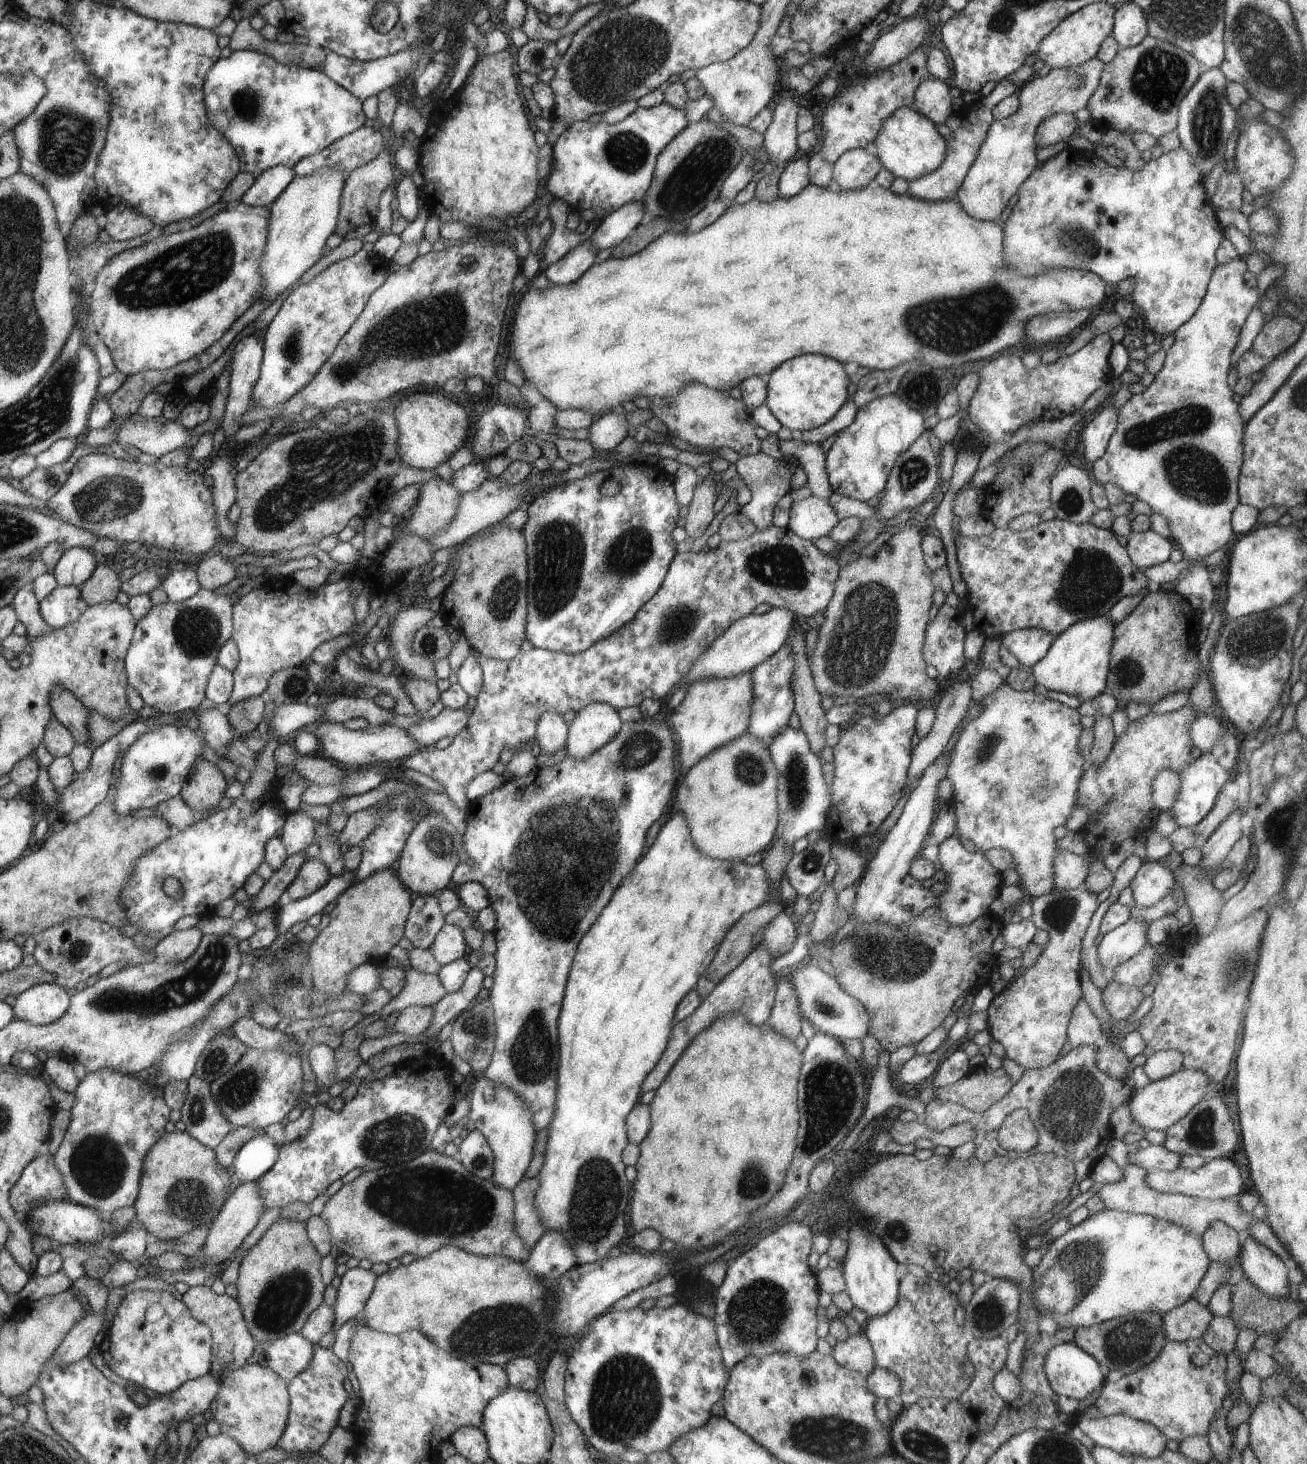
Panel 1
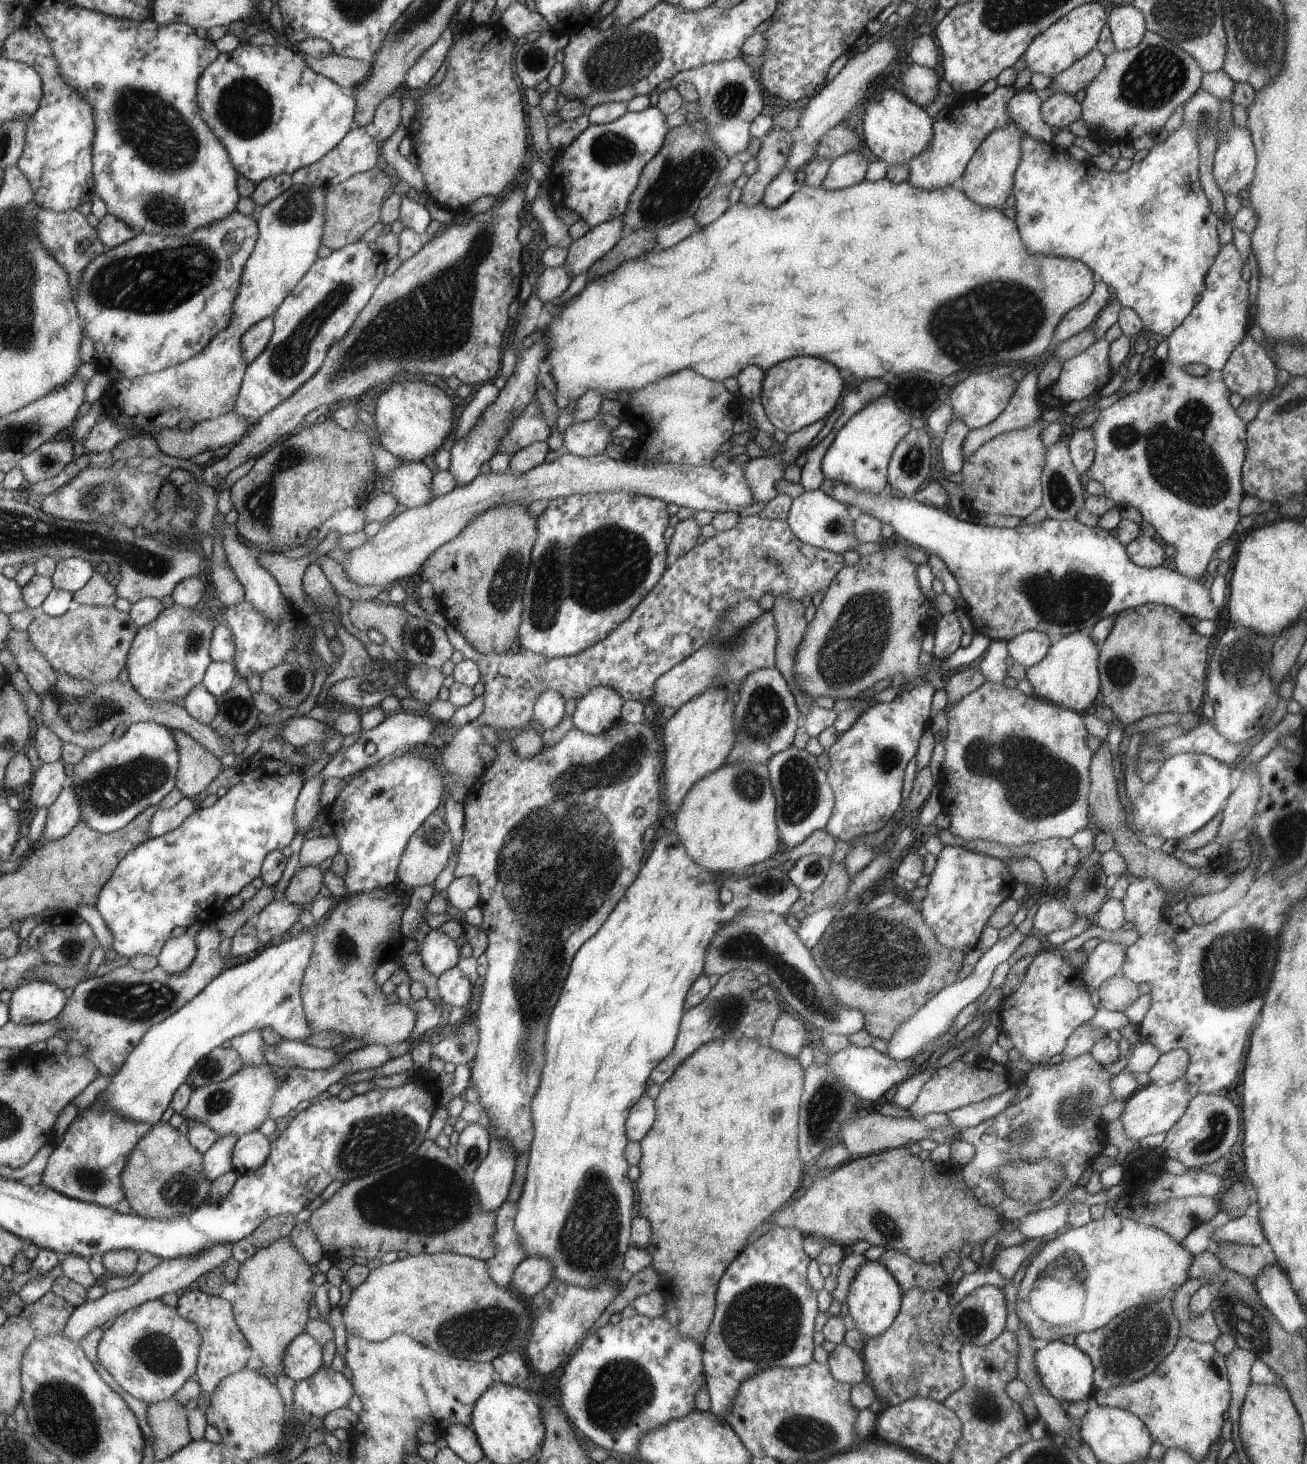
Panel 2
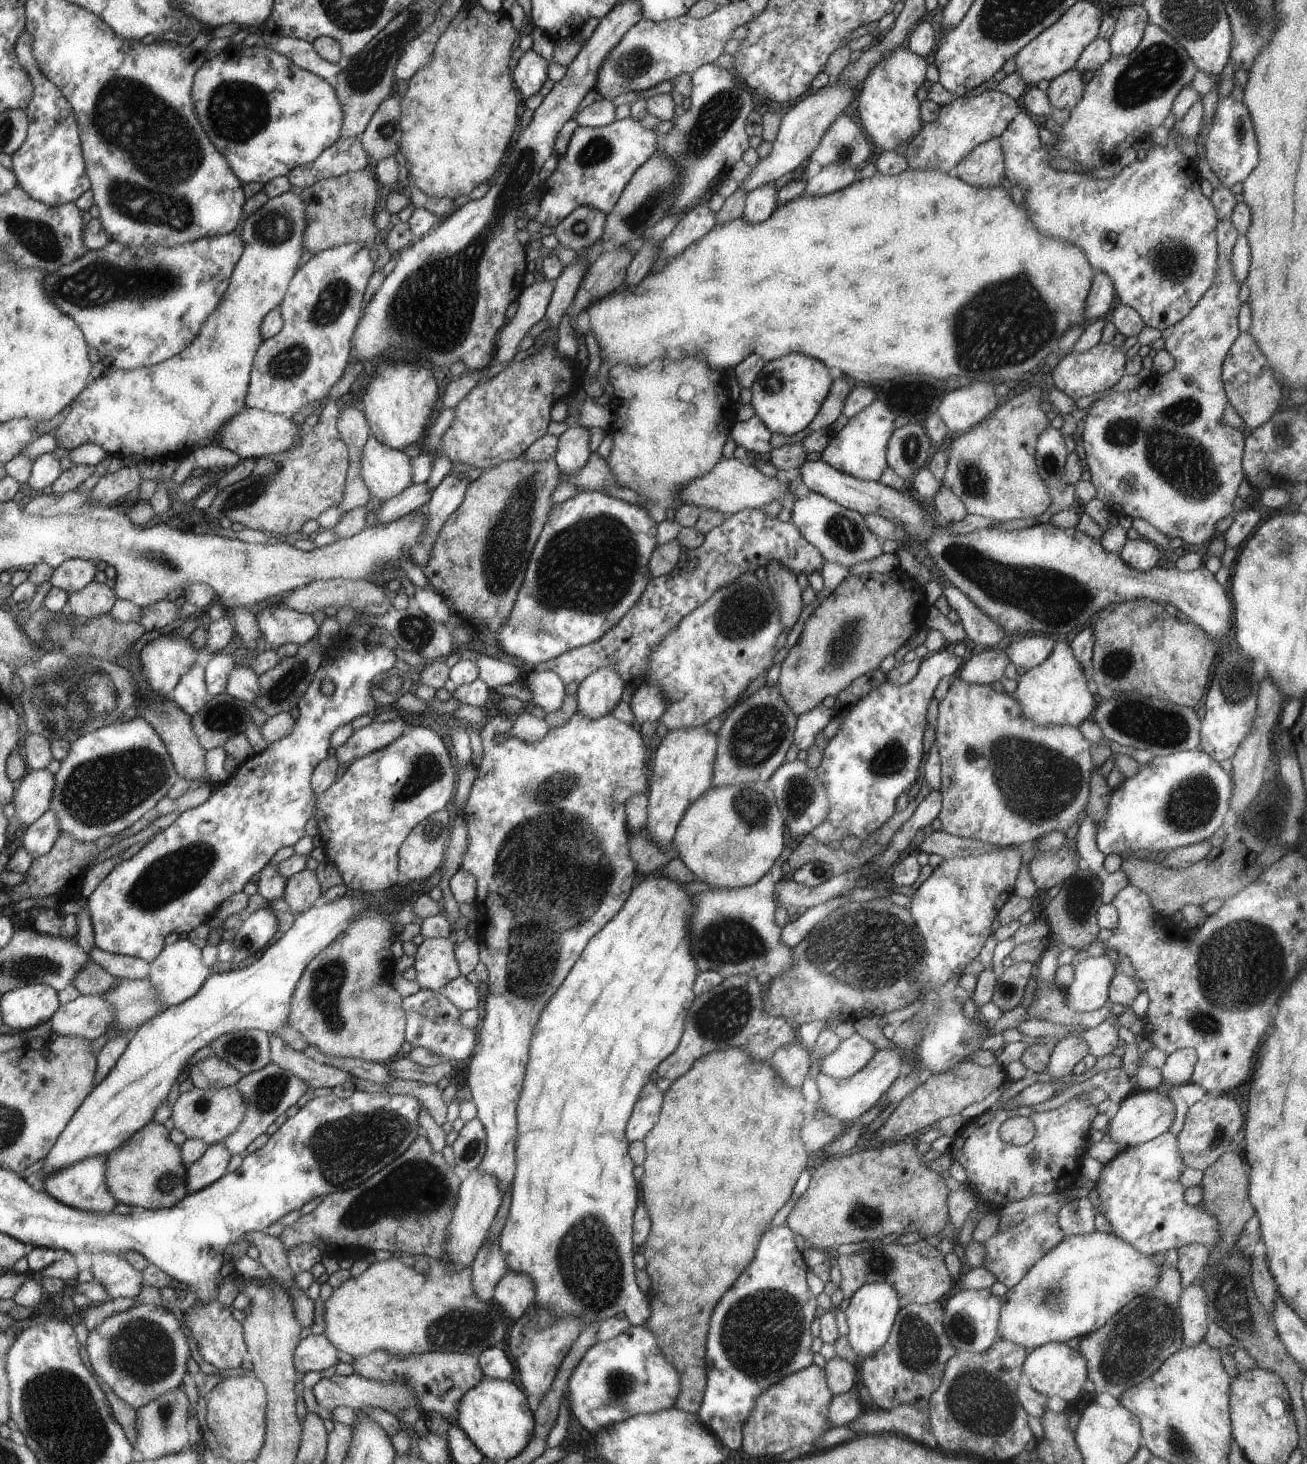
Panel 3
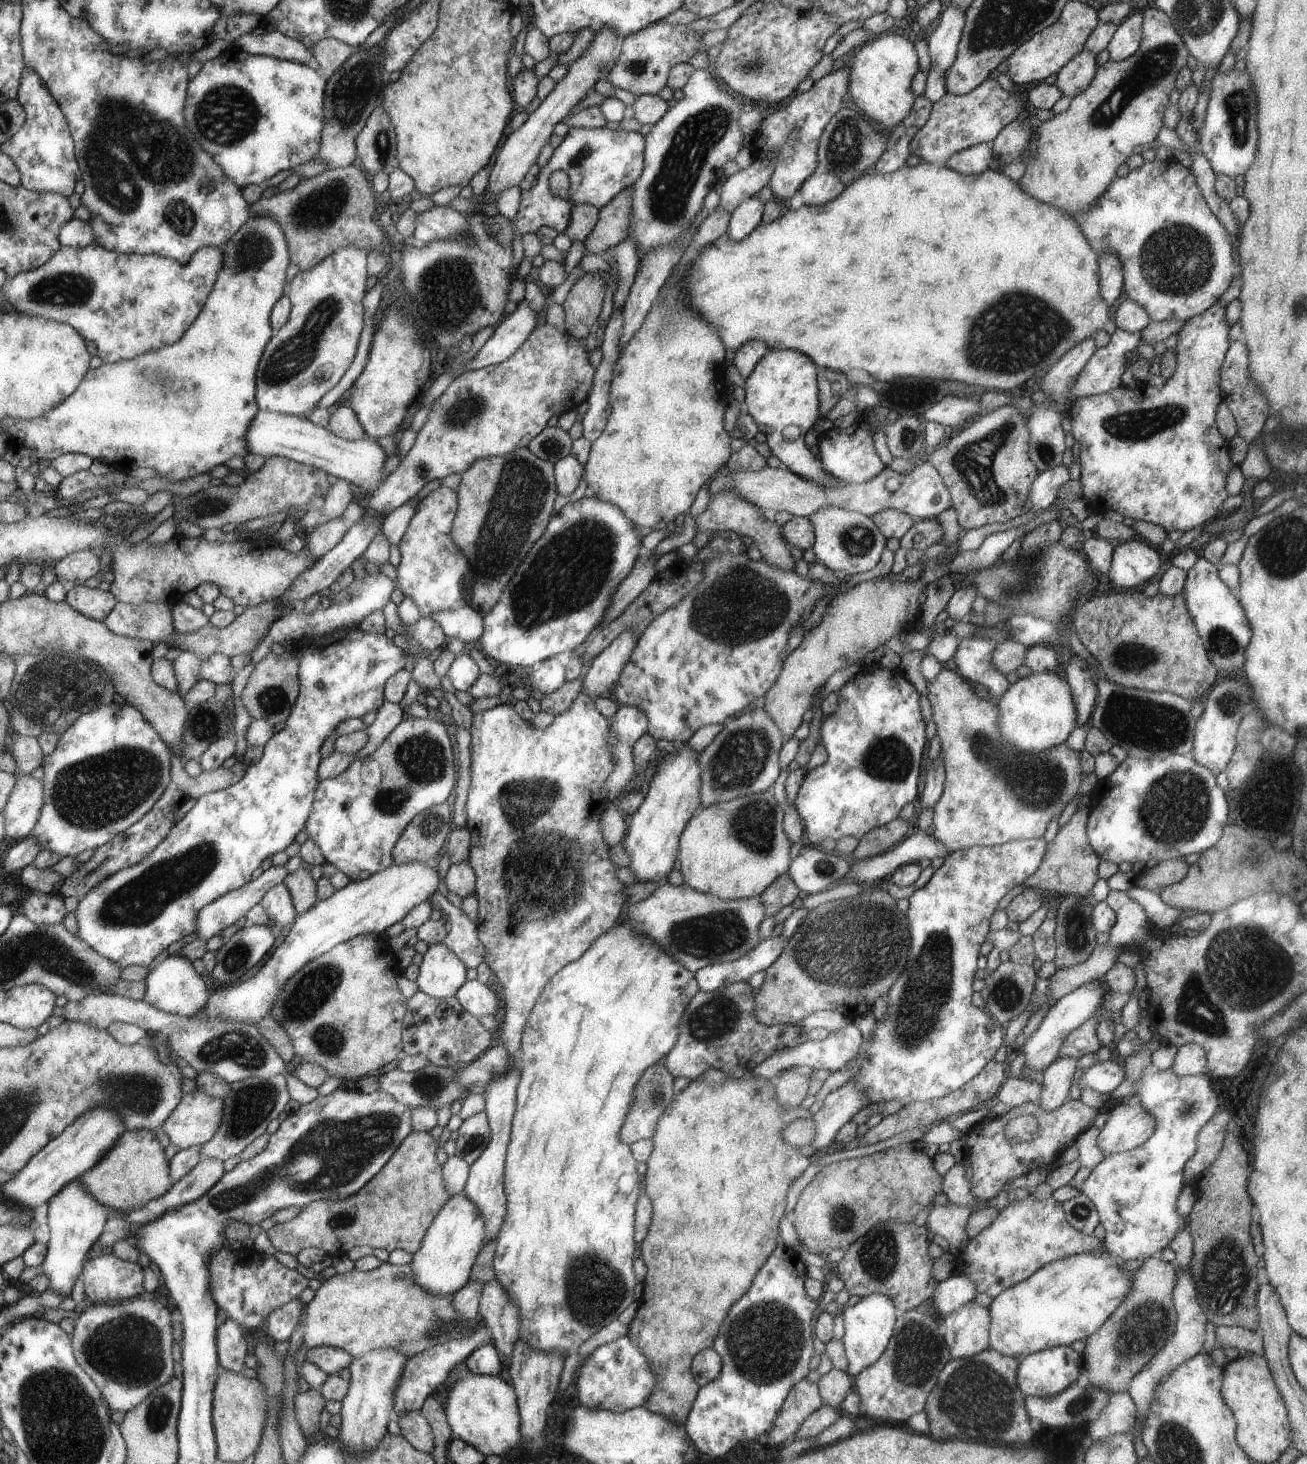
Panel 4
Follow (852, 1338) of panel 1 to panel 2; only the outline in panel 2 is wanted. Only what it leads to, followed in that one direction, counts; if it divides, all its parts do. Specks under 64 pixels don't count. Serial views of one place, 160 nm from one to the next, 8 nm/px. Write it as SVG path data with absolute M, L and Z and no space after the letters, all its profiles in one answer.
M846 1343L838 1345L830 1354L827 1361L832 1374L840 1382L848 1384L861 1383L868 1378L867 1363L862 1354L850 1348Z

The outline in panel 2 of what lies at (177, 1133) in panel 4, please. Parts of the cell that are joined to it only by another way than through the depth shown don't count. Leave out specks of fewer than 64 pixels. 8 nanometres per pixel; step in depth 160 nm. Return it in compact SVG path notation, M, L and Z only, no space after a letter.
M267 1061L256 1066L243 1065L226 1080L193 1089L188 1104L180 1114L187 1124L204 1121L219 1134L219 1138L229 1134L241 1137L258 1131L262 1123L270 1118L271 1106L280 1087L281 1078L276 1074L274 1065Z

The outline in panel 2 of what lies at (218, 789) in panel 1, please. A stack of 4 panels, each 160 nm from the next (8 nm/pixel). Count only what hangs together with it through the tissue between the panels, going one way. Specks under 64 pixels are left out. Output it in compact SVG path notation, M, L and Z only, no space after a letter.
M175 730L178 739L179 770L175 788L185 797L204 792L222 772L220 760L186 732Z

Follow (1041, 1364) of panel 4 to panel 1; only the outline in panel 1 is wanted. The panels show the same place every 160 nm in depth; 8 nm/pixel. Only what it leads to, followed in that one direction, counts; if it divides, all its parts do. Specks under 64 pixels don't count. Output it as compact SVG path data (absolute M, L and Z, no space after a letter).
M1074 1342L1053 1346L1043 1367L1057 1395L1064 1394L1079 1401L1106 1383L1099 1362Z

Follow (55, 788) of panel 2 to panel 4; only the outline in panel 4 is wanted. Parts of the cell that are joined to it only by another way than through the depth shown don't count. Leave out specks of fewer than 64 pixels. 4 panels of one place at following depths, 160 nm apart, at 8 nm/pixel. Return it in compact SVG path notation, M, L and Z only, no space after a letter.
M18 775L14 792L4 808L6 835L14 842L31 834L44 804L43 782L34 776Z

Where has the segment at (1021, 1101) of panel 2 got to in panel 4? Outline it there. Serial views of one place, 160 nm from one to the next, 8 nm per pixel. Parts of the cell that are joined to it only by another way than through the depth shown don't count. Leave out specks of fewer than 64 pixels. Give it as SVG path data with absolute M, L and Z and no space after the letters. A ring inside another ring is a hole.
M1070 1098L1052 1112L1046 1112L1039 1103L1024 1103L1012 1107L1009 1112L998 1118L980 1121L966 1132L968 1139L963 1142L965 1160L970 1162L973 1172L970 1181L972 1196L980 1202L990 1199L995 1201L996 1198L1002 1198L1004 1187L1014 1179L1040 1168L1052 1172L1060 1154L1093 1125L1097 1114L1097 1110L1084 1105L1081 1100ZM1019 1114L1037 1117L1039 1124L1039 1135L1027 1143L1011 1143L1003 1132L1006 1123Z

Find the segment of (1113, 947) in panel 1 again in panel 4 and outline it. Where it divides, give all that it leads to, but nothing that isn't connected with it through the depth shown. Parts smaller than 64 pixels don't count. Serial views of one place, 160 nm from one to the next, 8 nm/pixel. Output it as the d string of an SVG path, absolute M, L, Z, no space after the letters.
M1091 980L1082 986L1075 988L1072 992L1059 998L1045 1014L1040 1026L1032 1033L1030 1038L1023 1044L1023 1053L1025 1054L1025 1063L1034 1070L1042 1071L1053 1061L1057 1059L1058 1051L1062 1046L1065 1036L1070 1031L1082 1026L1087 1020L1090 1020L1099 1005L1103 1002L1103 996L1106 994L1103 987L1104 980Z

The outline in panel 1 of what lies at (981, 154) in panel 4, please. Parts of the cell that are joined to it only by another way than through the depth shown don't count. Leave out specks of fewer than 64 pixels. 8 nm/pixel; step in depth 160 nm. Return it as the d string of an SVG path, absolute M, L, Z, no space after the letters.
M1096 57L1090 59L1084 64L1071 66L1069 68L1056 67L1050 70L1050 73L1044 77L1033 77L1018 89L1019 107L1006 118L998 119L989 126L986 138L977 152L976 160L966 173L955 200L964 208L966 214L979 221L998 222L1002 210L1006 208L1008 200L1016 194L1020 185L1032 174L1032 171L1038 166L1036 133L1038 125L1047 118L1058 113L1064 113L1075 116L1078 110L1087 108L1090 97L1094 94L1101 81L1101 74L1104 63Z

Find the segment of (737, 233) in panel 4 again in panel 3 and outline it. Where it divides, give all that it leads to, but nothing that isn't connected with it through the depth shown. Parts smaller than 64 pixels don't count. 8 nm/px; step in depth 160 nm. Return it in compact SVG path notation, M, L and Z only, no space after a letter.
M774 183L756 188L747 194L744 206L744 222L760 224L772 216L778 207L778 190Z

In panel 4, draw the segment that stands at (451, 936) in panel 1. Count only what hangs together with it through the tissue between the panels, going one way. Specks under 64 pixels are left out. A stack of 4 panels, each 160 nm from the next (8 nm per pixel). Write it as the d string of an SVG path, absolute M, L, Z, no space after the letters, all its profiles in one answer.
M444 943L429 945L415 983L432 998L451 997L466 980L466 966Z

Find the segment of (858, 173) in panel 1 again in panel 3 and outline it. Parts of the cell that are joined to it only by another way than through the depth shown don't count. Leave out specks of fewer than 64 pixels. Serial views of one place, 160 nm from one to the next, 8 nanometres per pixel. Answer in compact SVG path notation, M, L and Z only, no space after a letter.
M842 164L822 167L820 174L807 181L806 196L826 196L851 186L856 179L857 170Z

